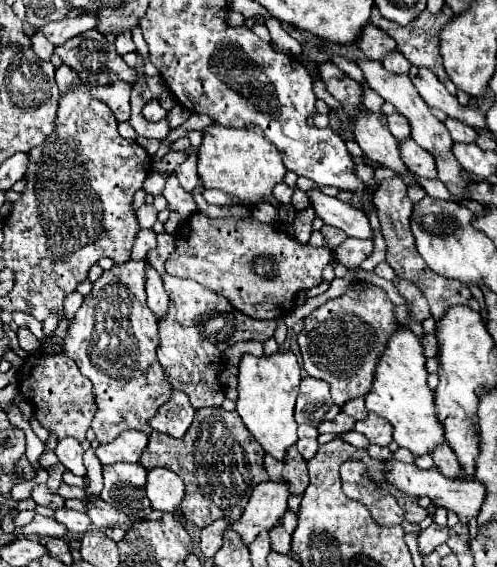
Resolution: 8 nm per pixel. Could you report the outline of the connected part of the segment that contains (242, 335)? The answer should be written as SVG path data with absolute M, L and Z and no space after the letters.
M163 275L165 291L169 295L169 313L159 321L159 347L157 357L173 389L189 395L195 409L221 407L225 389L219 381L223 351L237 341L265 341L275 335L277 321L259 321L235 311L223 297L207 291L191 279L175 279Z

